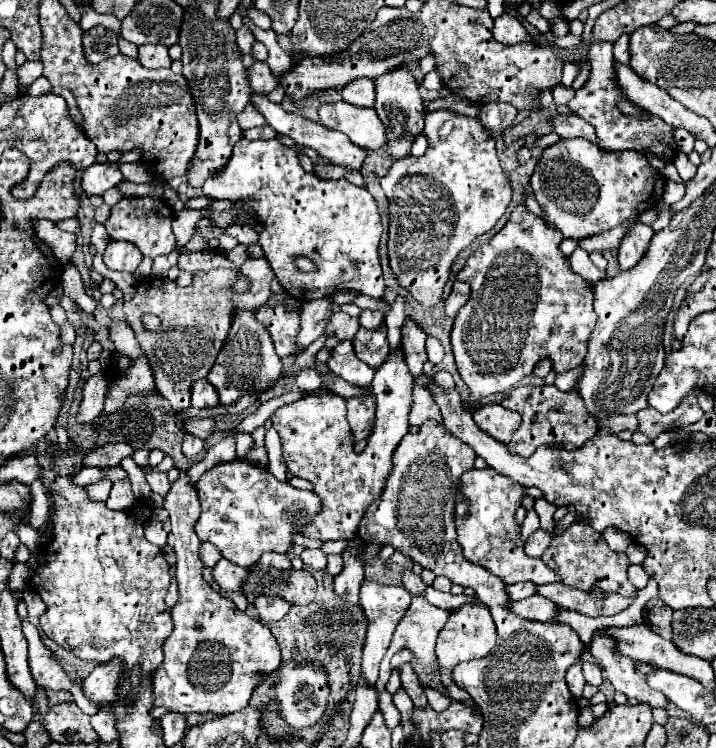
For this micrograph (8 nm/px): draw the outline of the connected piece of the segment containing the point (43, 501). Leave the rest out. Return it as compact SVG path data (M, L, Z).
M40 477L30 485L32 489L32 503L30 503L30 513L28 513L28 525L34 527L36 531L48 521L48 495L44 489L44 483L40 483Z

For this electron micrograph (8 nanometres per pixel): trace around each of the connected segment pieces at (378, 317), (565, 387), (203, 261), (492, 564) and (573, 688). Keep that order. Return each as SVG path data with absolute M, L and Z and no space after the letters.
M364 309L360 313L360 325L368 327L368 329L378 329L384 323L384 313L382 311L372 311L372 309Z
M580 365L576 369L572 369L572 373L562 373L560 377L556 377L554 385L562 391L570 391L572 385L576 385L576 377L580 377Z
M184 249L180 251L180 259L178 259L178 267L182 271L188 273L196 273L196 271L212 271L218 267L226 267L226 269L236 269L228 257L224 253L184 253Z
M492 467L464 473L460 477L460 493L456 503L458 543L462 545L464 557L470 563L488 569L506 585L520 581L552 583L556 581L556 573L552 573L552 569L548 569L542 559L532 559L524 553L524 543L520 541L520 525L514 521L514 513L520 507L522 495L522 485L496 473Z
M578 661L576 665L572 665L566 673L566 681L568 681L568 689L570 693L580 699L582 697L582 687L584 687L584 677L582 677L582 661Z

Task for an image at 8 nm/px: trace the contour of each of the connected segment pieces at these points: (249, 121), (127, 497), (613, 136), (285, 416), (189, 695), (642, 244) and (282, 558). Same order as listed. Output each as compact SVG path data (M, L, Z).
M248 103L246 107L244 107L244 111L240 113L240 117L238 117L238 121L240 121L240 127L242 129L250 129L250 127L260 127L260 125L266 125L266 119L264 119L264 115L252 105L252 103Z
M122 479L122 481L114 481L112 489L110 489L110 497L106 501L108 509L130 509L136 503L136 497L130 489L130 481Z
M594 43L588 51L588 59L592 63L592 73L590 79L582 89L576 91L574 99L568 101L568 109L588 121L596 129L598 137L598 147L606 153L616 153L616 151L638 151L638 153L652 153L664 163L674 161L678 155L678 145L674 141L674 127L664 123L660 117L650 115L644 111L640 117L630 117L624 115L618 109L618 101L626 99L624 91L616 83L616 65L612 61L612 45L608 43Z
M402 353L392 355L384 365L380 365L376 369L374 381L372 381L372 393L376 395L376 405L378 405L376 429L368 437L368 445L360 455L356 455L352 445L348 443L348 441L352 441L352 433L350 433L350 425L346 421L346 399L342 399L340 395L308 395L308 423L306 425L302 423L302 427L300 425L296 427L296 405L302 405L304 401L290 403L290 405L284 405L274 411L272 423L280 435L284 461L286 461L290 473L294 477L310 481L314 487L312 491L320 497L320 503L322 503L320 513L316 513L308 525L300 527L300 535L320 539L320 541L334 541L334 539L348 541L358 533L360 519L364 517L368 505L380 495L380 489L384 489L384 477L388 477L388 469L392 467L390 461L392 461L394 449L402 441L402 437L408 433L408 427L410 427L408 413L410 413L410 405L412 405L412 383L414 383L414 377L412 377L412 373L408 373L408 367L406 367Z
M180 471L180 479L172 483L164 497L164 509L170 513L172 535L176 537L174 553L180 597L170 609L174 629L162 643L164 663L152 679L152 689L156 693L152 717L160 719L164 713L236 713L244 709L248 705L248 697L252 697L256 683L252 673L270 673L280 665L280 647L262 621L240 613L230 599L212 591L212 587L202 579L204 565L200 565L198 559L200 539L194 533L200 503L196 499L196 487L188 483L186 471Z
M636 223L628 231L628 235L622 239L620 249L618 249L618 261L620 261L622 271L632 269L644 257L644 253L648 251L652 235L654 235L652 227L644 225L644 223Z
M264 553L260 559L260 565L268 565L268 567L276 567L276 569L288 569L290 559L284 553Z

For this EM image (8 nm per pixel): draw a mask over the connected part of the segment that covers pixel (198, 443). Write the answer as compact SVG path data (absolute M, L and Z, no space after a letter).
M186 435L184 445L182 445L182 453L184 453L186 459L196 457L202 449L204 449L204 441L202 441L202 439L196 439L194 435Z

